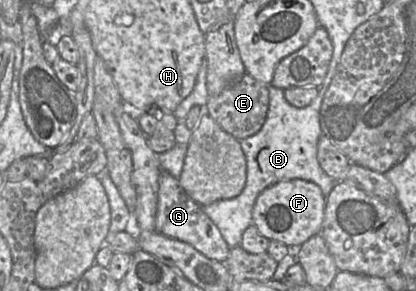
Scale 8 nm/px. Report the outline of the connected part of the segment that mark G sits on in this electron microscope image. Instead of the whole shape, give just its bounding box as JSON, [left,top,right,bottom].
[155,169,231,263]

